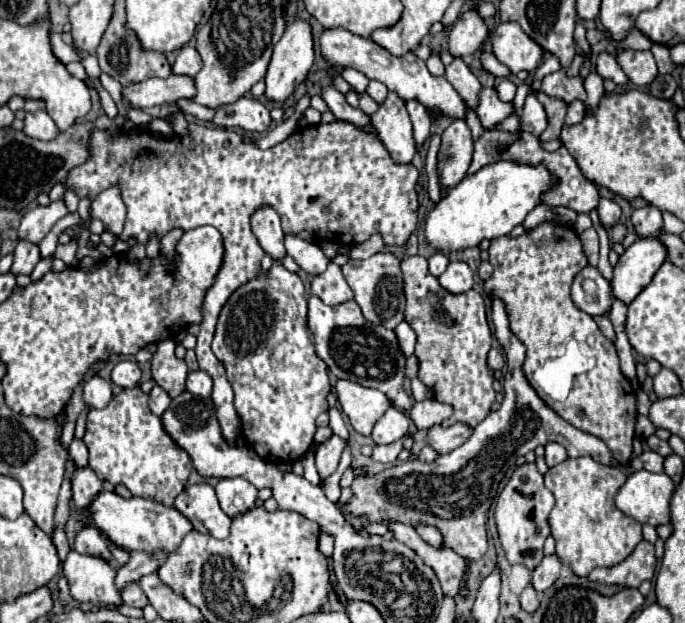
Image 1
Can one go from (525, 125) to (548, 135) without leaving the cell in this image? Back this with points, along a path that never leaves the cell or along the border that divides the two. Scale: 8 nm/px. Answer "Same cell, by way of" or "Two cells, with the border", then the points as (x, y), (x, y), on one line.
Two cells, with the border (535, 92), (538, 101), (540, 101), (540, 103), (542, 103), (542, 105), (545, 107), (548, 118), (547, 129), (540, 136), (537, 136)

